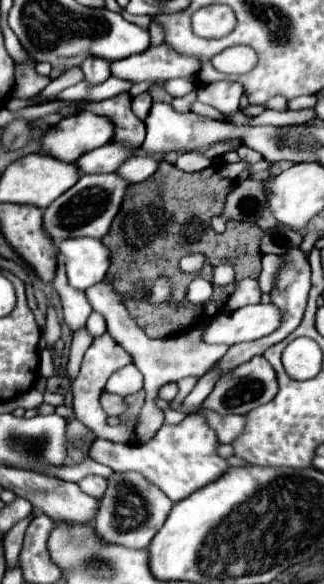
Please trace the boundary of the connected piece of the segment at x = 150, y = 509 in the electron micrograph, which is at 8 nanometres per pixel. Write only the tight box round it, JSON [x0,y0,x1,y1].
[94,473,172,549]

